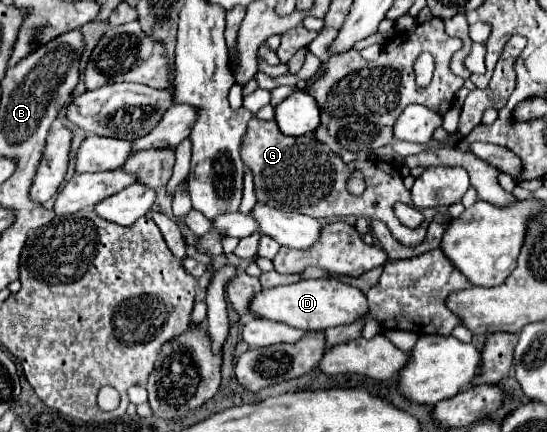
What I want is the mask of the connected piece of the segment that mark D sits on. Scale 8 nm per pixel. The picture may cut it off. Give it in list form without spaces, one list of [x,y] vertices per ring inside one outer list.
[[[306,279],[292,285],[262,289],[250,301],[250,309],[254,311],[254,315],[262,319],[286,323],[290,327],[304,329],[304,331],[324,331],[328,327],[348,325],[368,315],[366,295],[360,289],[340,283],[336,279]]]

